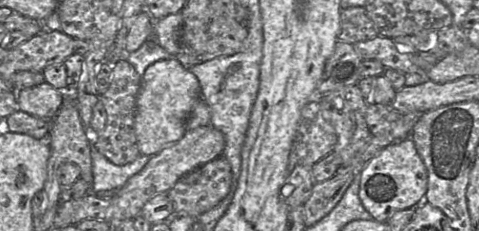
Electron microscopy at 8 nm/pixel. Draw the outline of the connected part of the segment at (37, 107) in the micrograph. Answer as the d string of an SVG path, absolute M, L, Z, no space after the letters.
M43 82L18 91L16 101L20 111L52 121L64 102L64 91L59 91Z

